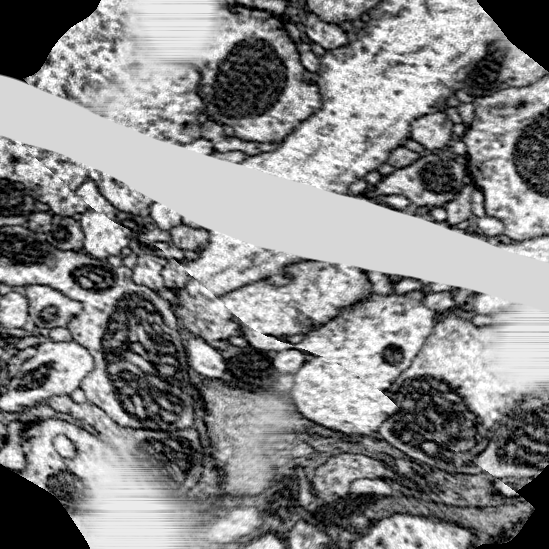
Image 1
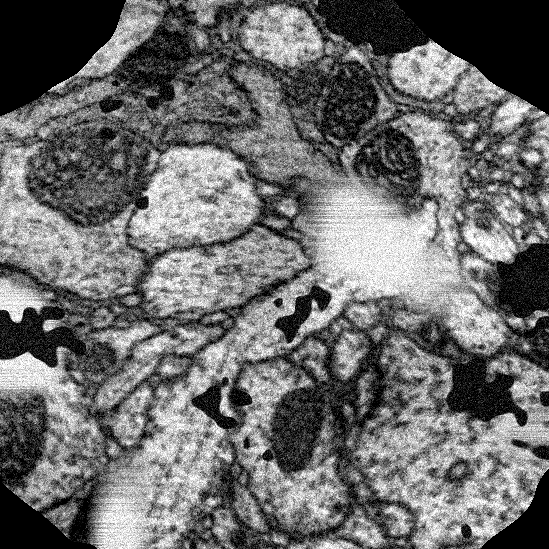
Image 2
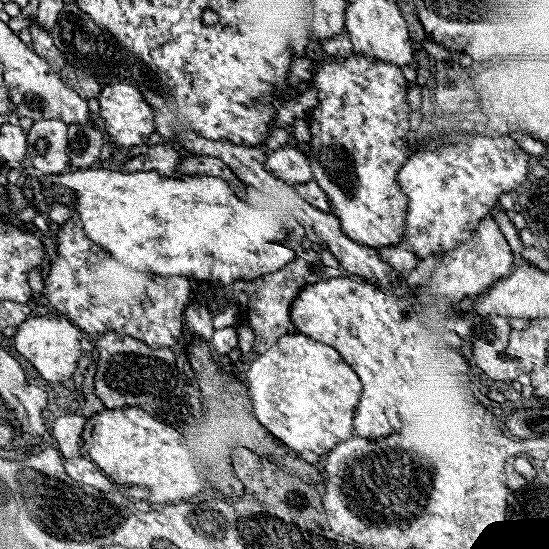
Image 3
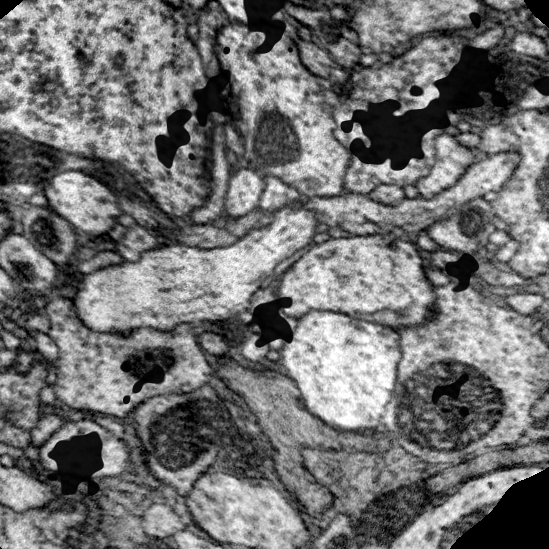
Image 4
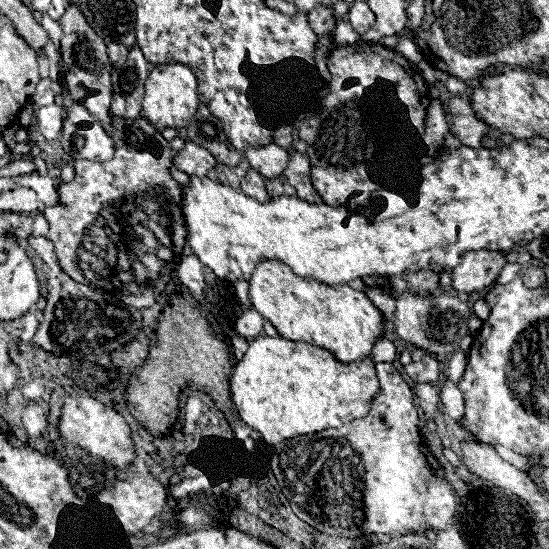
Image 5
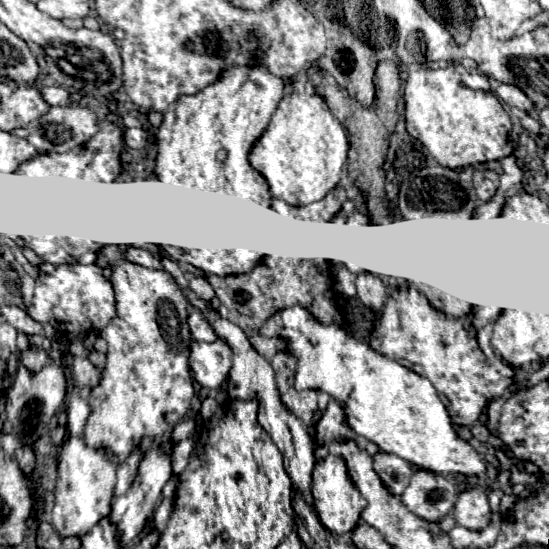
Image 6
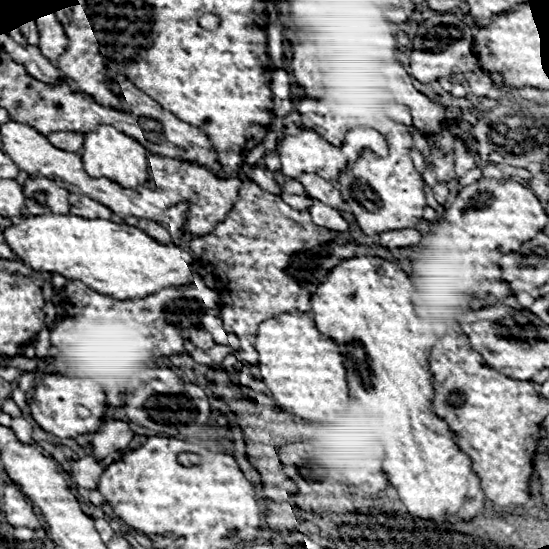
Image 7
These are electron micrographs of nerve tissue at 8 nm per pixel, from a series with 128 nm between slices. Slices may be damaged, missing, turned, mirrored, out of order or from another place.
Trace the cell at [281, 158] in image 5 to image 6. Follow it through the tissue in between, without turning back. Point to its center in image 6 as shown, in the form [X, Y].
[209, 363]

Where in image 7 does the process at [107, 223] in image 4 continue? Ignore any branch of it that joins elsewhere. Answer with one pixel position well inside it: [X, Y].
[108, 153]

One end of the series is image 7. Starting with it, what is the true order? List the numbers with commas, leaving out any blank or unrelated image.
7, 6, 3, 4, 2, 5, 1

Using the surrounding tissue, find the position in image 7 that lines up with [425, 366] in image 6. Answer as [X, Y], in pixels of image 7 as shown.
[123, 317]

